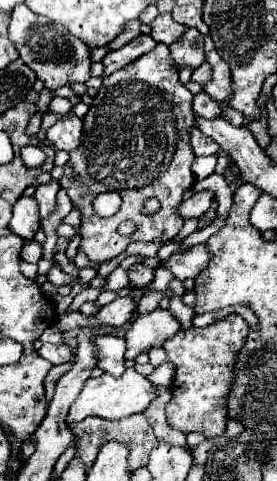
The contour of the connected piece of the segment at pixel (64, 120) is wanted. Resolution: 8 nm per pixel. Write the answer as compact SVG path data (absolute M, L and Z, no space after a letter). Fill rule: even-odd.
M73 112L63 114L61 120L47 130L47 138L51 140L51 144L57 150L67 150L67 152L71 152L71 150L75 150L79 146L82 135L82 119L77 118Z

